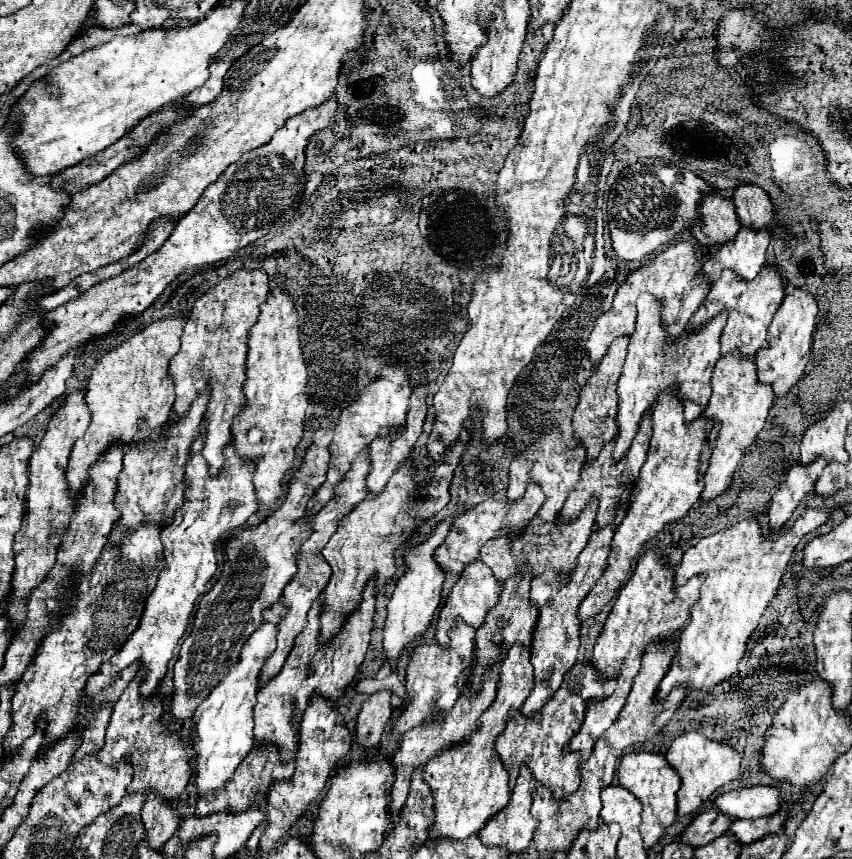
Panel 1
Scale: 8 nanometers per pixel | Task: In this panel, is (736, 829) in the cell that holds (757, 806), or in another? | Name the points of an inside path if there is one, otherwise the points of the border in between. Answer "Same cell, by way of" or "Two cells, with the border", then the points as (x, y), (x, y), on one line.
Two cells, with the border (734, 819), (754, 820), (765, 816), (771, 816), (771, 814), (776, 814), (778, 811), (782, 811), (784, 809)

